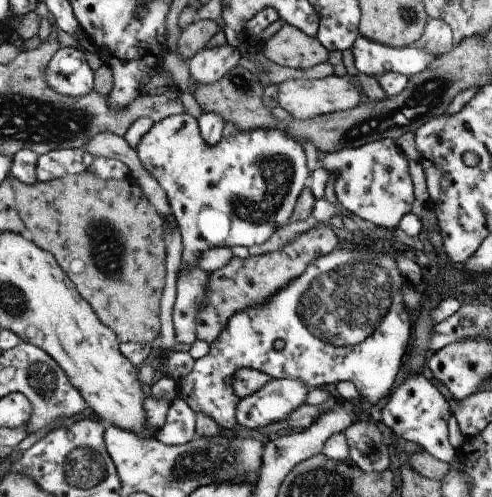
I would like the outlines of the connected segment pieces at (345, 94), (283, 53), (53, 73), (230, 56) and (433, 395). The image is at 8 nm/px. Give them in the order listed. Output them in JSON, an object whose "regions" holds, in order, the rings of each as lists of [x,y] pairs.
{"regions":[[[[335,75],[322,79],[286,80],[278,85],[278,104],[295,120],[309,120],[318,116],[346,111],[361,103],[362,91],[347,78]]],[[[287,23],[270,40],[263,43],[261,53],[271,62],[292,69],[308,69],[329,60],[329,51],[320,44],[317,36],[308,36]]],[[[60,48],[50,58],[44,80],[52,92],[62,96],[78,98],[94,91],[94,72],[83,52],[74,48]]],[[[230,44],[205,48],[187,62],[192,89],[199,84],[212,84],[239,66],[241,54]]],[[[408,372],[406,378],[400,386],[396,386],[389,396],[389,401],[382,409],[382,421],[392,433],[400,439],[419,444],[424,451],[434,456],[434,458],[450,463],[456,455],[455,449],[450,445],[448,439],[448,420],[452,415],[452,400],[426,373]]]]}

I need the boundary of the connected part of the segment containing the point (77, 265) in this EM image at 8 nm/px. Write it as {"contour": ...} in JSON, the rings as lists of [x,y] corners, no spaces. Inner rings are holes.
{"contour":[[[8,172],[8,180],[12,184],[12,188],[15,192],[15,202],[16,210],[20,214],[20,219],[24,222],[24,225],[27,229],[27,236],[31,241],[36,244],[40,249],[50,252],[58,265],[64,273],[74,282],[74,286],[78,290],[78,293],[88,304],[94,314],[98,316],[98,320],[110,328],[116,337],[118,338],[119,343],[138,343],[138,344],[148,344],[152,343],[161,332],[161,299],[162,294],[165,288],[165,275],[167,272],[165,266],[165,242],[167,237],[167,228],[166,228],[166,218],[162,217],[156,208],[152,206],[152,202],[148,200],[148,196],[142,192],[142,188],[134,181],[134,179],[128,175],[125,179],[122,180],[100,180],[98,176],[94,176],[92,172],[80,172],[79,174],[64,176],[60,179],[53,179],[46,183],[36,183],[36,184],[23,184],[19,182],[10,172]]]}

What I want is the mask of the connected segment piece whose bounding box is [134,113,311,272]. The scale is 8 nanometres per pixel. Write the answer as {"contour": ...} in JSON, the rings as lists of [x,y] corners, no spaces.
{"contour":[[[181,113],[178,115],[171,115],[170,117],[160,120],[160,122],[154,123],[154,126],[148,130],[148,133],[140,140],[140,144],[134,148],[138,156],[138,160],[142,162],[142,166],[146,168],[146,171],[160,184],[160,188],[166,192],[167,200],[169,202],[170,210],[172,210],[172,217],[176,221],[176,226],[180,230],[180,236],[182,236],[182,258],[180,258],[180,272],[182,270],[194,270],[198,269],[198,258],[202,252],[210,250],[214,247],[227,247],[231,249],[235,246],[242,246],[249,249],[257,244],[263,244],[268,241],[268,238],[276,232],[280,226],[291,222],[294,208],[304,186],[308,185],[308,179],[311,176],[311,171],[307,165],[307,157],[305,156],[305,149],[300,146],[298,140],[294,140],[292,136],[286,136],[286,132],[278,130],[278,128],[256,128],[256,130],[250,130],[250,132],[236,132],[232,136],[226,136],[222,138],[216,146],[208,146],[202,136],[200,136],[198,122],[196,118],[193,118],[190,114]]]}

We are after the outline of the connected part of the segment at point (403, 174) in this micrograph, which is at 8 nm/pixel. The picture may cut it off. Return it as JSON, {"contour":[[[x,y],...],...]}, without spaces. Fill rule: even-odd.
{"contour":[[[384,138],[360,148],[319,154],[322,167],[336,176],[334,191],[338,202],[352,214],[380,229],[396,230],[400,220],[411,212],[415,200],[409,165],[397,142]]]}

